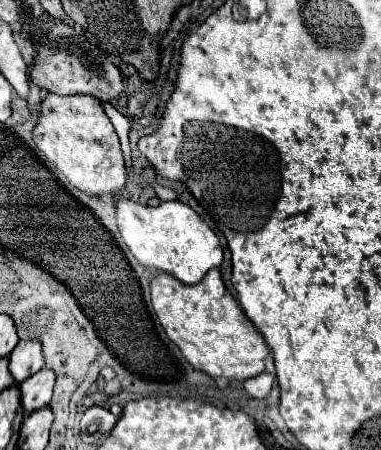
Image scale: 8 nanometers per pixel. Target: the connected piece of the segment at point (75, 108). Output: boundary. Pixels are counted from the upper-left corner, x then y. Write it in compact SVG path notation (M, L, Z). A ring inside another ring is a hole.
M46 95L40 105L40 119L34 127L38 149L68 177L68 181L92 195L116 193L126 183L126 167L118 135L94 97L86 95Z

